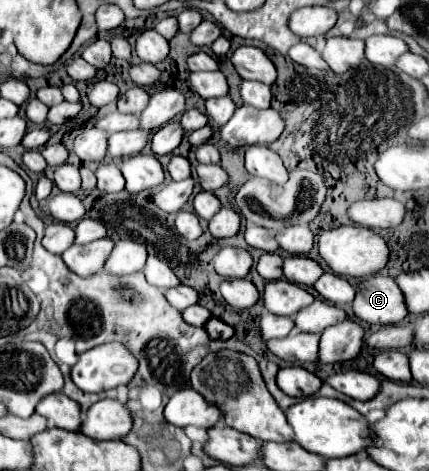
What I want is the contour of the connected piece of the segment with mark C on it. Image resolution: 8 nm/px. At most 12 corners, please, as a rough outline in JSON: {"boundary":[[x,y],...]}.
{"boundary":[[373,275],[355,287],[353,313],[391,325],[407,315],[393,277]]}

